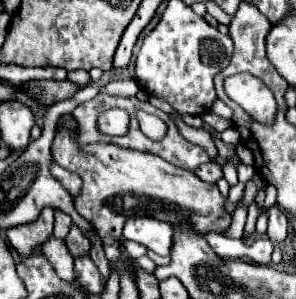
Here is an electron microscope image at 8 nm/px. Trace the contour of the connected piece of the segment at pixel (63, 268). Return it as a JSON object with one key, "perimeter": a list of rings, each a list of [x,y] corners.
{"perimeter":[[[51,236],[51,239],[42,245],[41,250],[53,265],[59,278],[68,282],[75,279],[74,259],[73,256],[71,258],[71,253],[65,243]]]}

